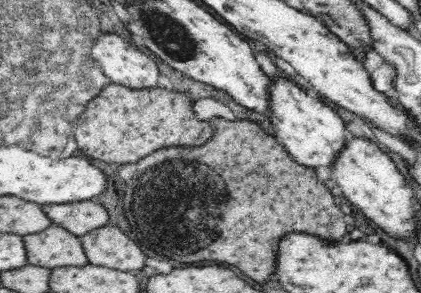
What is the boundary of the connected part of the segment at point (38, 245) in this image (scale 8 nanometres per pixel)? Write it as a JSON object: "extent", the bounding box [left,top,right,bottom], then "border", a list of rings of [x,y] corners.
{"extent":[24,225,88,267],"border":[[[52,225],[42,233],[24,237],[28,263],[38,267],[66,267],[66,265],[88,265],[88,257],[80,245],[80,239],[66,229]]]}

